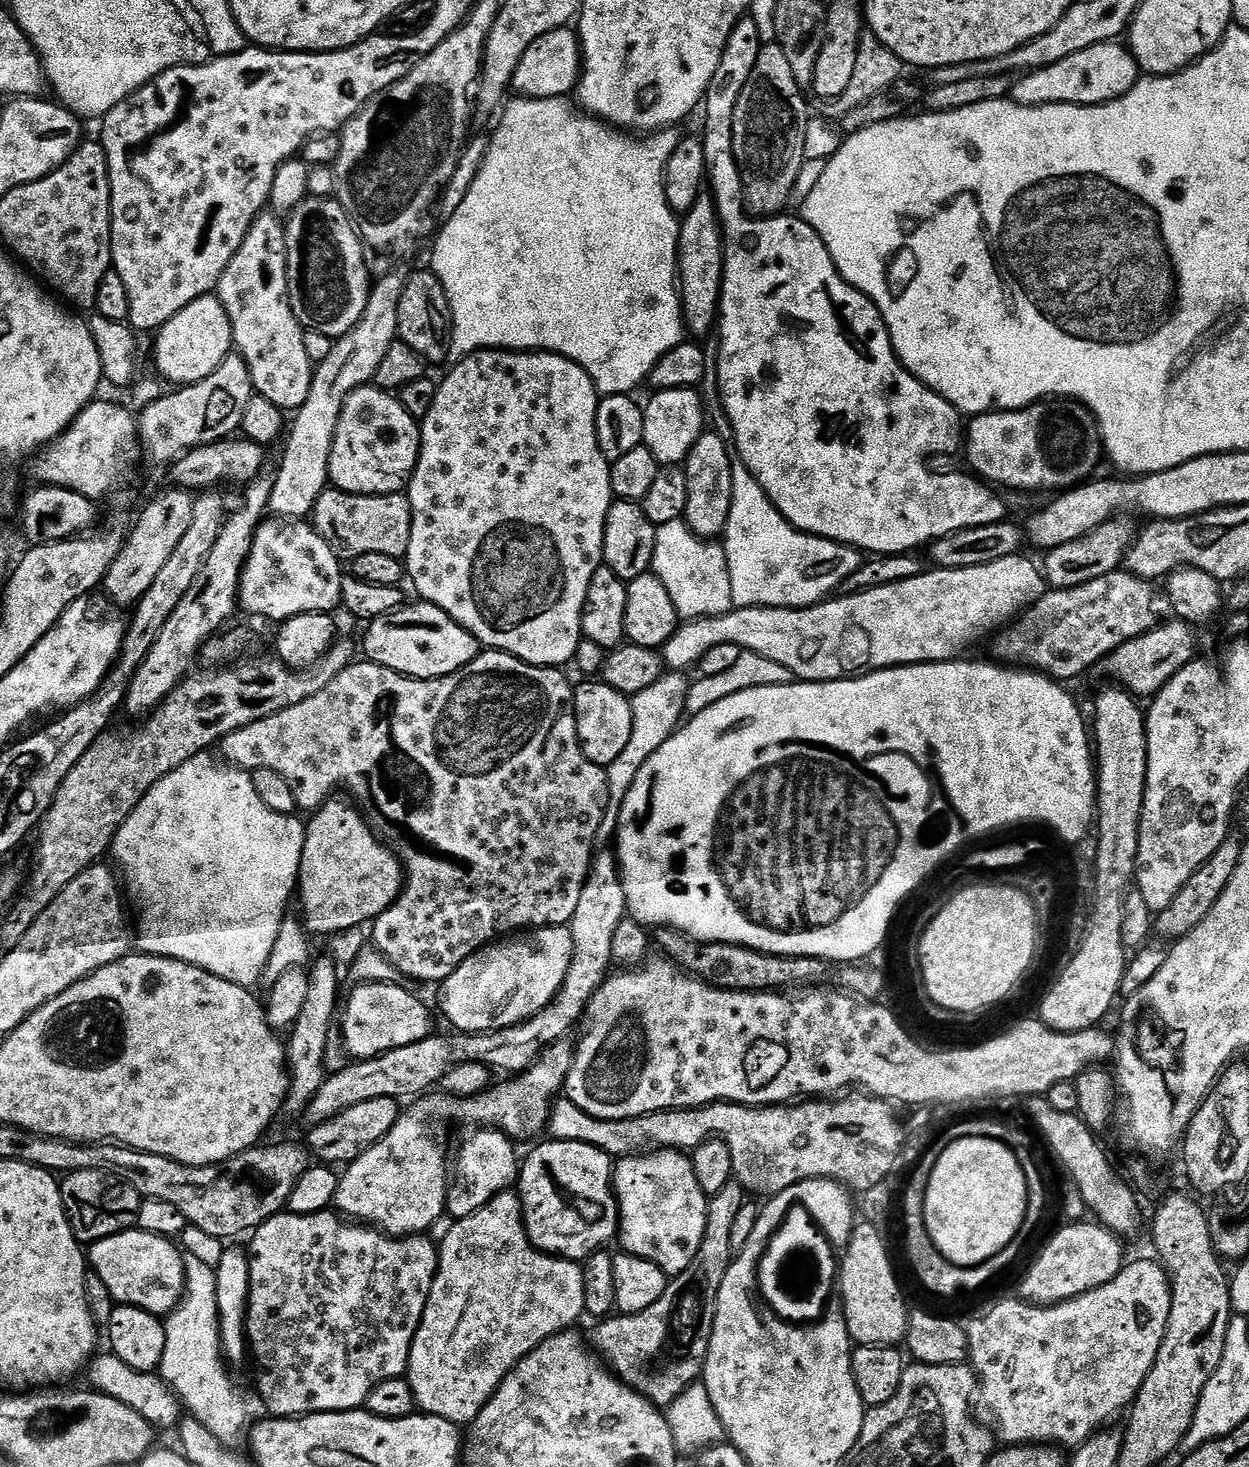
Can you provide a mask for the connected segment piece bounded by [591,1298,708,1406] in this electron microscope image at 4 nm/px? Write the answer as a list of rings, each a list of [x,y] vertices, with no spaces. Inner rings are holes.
[[[658,1298],[654,1306],[633,1316],[616,1314],[601,1319],[592,1336],[593,1341],[591,1340],[595,1351],[607,1361],[615,1375],[657,1406],[673,1404],[689,1386],[697,1383],[704,1375],[704,1363],[708,1357],[704,1338],[700,1338],[696,1346],[674,1346],[666,1356],[652,1354],[662,1344],[666,1330],[666,1312],[668,1300]]]

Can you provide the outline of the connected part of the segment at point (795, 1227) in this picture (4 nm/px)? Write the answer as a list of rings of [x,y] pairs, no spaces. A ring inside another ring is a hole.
[[[807,1206],[786,1208],[775,1234],[764,1240],[757,1272],[757,1289],[772,1306],[771,1311],[789,1323],[815,1323],[823,1317],[838,1276],[838,1262],[823,1232],[813,1222]]]

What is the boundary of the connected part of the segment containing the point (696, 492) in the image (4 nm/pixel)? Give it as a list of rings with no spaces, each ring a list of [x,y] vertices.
[[[711,430],[701,432],[683,465],[686,474],[686,510],[682,519],[696,537],[723,537],[724,527],[730,518],[730,502],[734,498],[733,453],[730,451],[729,441],[725,440]]]

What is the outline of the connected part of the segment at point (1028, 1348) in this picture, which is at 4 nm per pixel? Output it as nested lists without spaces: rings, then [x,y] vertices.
[[[1155,1259],[1152,1260],[1136,1260],[1133,1264],[1131,1262],[1125,1263],[1120,1273],[1112,1281],[1059,1304],[1040,1307],[1036,1304],[1025,1303],[1020,1298],[1014,1298],[1014,1300],[1004,1300],[1001,1304],[994,1305],[989,1312],[974,1317],[970,1322],[967,1321],[968,1360],[972,1371],[976,1373],[978,1396],[984,1399],[984,1404],[988,1407],[988,1416],[992,1419],[993,1425],[991,1424],[991,1427],[994,1429],[995,1439],[999,1443],[1001,1440],[1001,1445],[1040,1446],[1047,1442],[1049,1445],[1059,1446],[1061,1449],[1075,1450],[1081,1444],[1087,1443],[1109,1422],[1115,1421],[1112,1419],[1120,1411],[1123,1413],[1136,1399],[1142,1382],[1146,1382],[1146,1374],[1150,1374],[1150,1370],[1158,1358],[1158,1350],[1164,1341],[1172,1309],[1172,1282],[1168,1279],[1168,1273],[1165,1272],[1163,1264]]]

